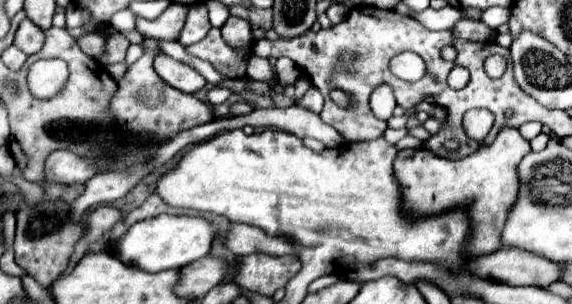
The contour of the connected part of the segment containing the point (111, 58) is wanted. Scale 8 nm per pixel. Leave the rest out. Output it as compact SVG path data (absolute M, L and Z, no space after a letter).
M114 33L107 38L107 55L105 61L101 61L103 65L111 65L111 63L121 63L126 57L127 49L130 42L121 33Z

